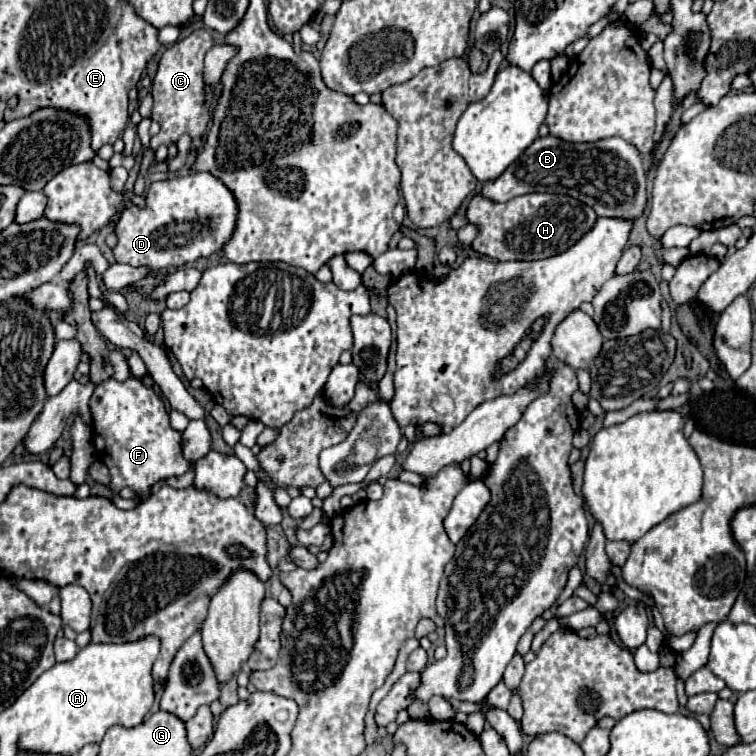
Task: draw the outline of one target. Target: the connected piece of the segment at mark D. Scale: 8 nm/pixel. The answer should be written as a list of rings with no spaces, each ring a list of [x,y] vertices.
[[[208,171],[152,183],[146,191],[146,201],[146,209],[126,207],[114,229],[118,237],[114,257],[118,263],[134,267],[148,265],[152,271],[168,265],[182,267],[198,257],[210,257],[222,251],[234,235],[238,201],[234,193]]]

